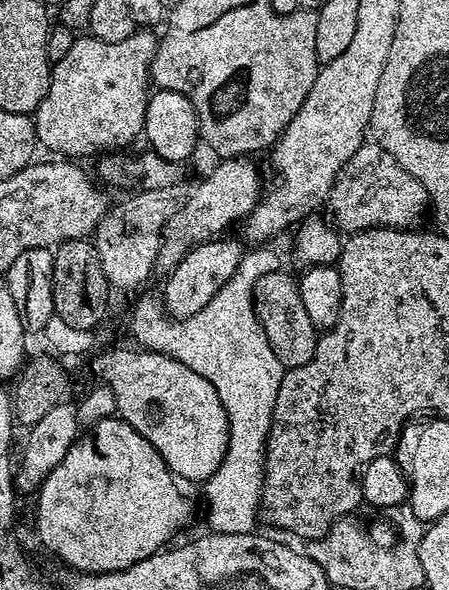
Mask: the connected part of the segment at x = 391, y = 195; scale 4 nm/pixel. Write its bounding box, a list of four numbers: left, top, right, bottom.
[324,140,430,235]

